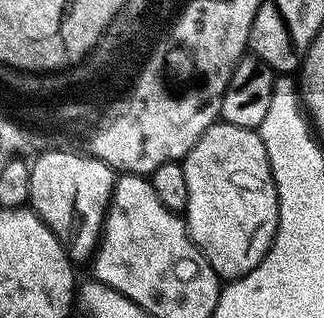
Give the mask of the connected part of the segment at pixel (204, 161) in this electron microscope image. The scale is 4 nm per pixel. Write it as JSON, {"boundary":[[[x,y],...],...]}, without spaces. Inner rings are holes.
{"boundary":[[[218,121],[199,137],[183,160],[187,173],[187,205],[183,212],[185,225],[193,244],[207,257],[211,269],[222,280],[232,281],[246,275],[263,261],[267,249],[273,244],[277,232],[277,186],[267,161],[267,149],[263,149],[260,134],[252,127],[240,127]]]}

